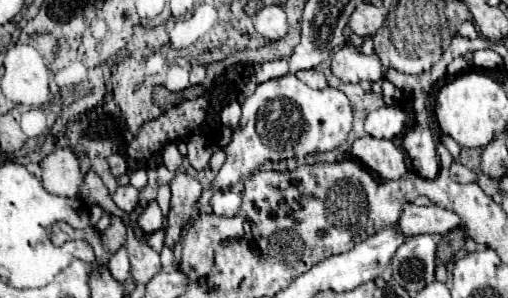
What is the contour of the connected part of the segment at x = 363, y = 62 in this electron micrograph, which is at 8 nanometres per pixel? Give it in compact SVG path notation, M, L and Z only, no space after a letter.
M343 45L333 53L331 71L345 83L379 81L383 77L381 63L375 55L365 55L357 45Z

